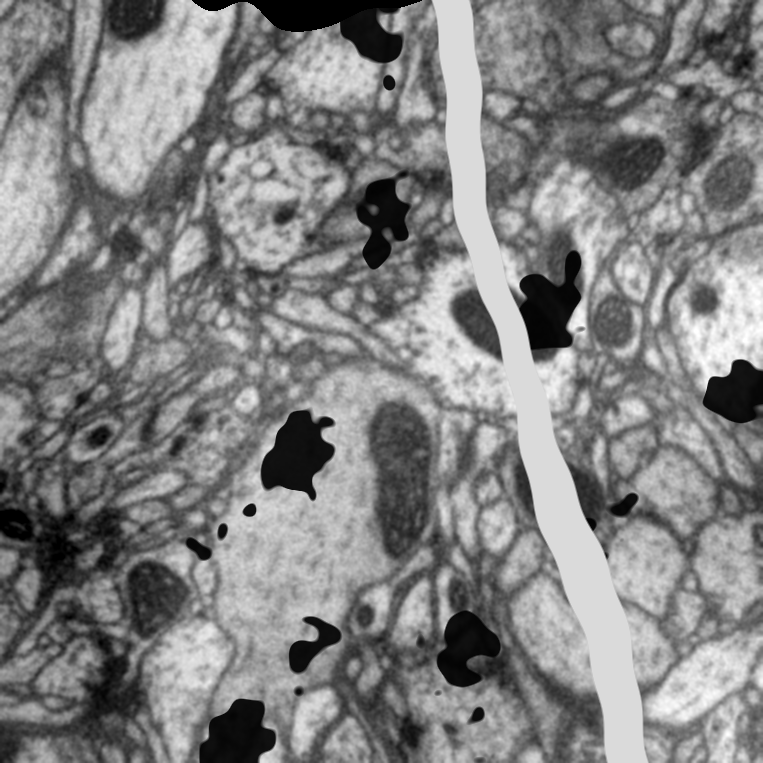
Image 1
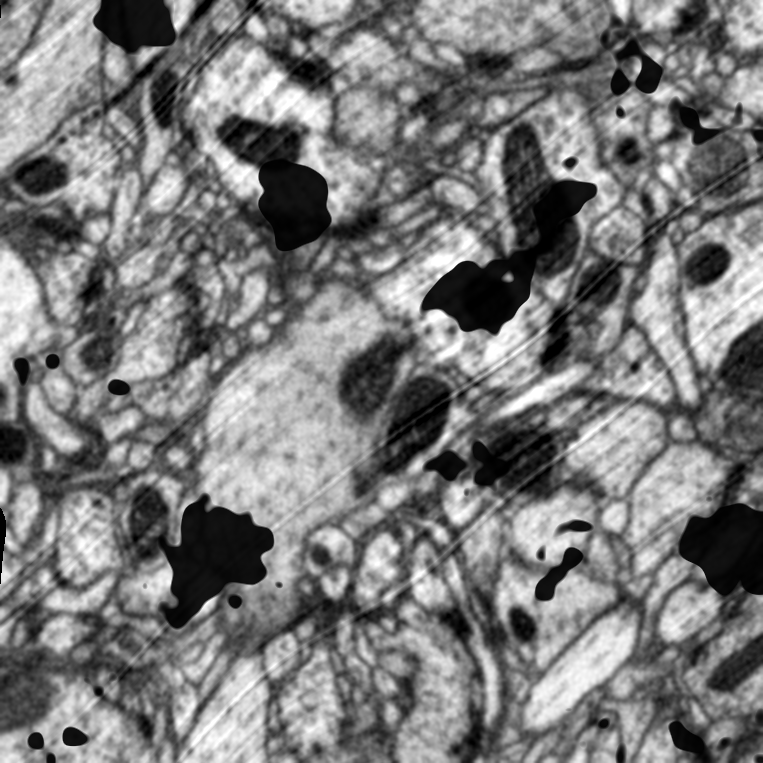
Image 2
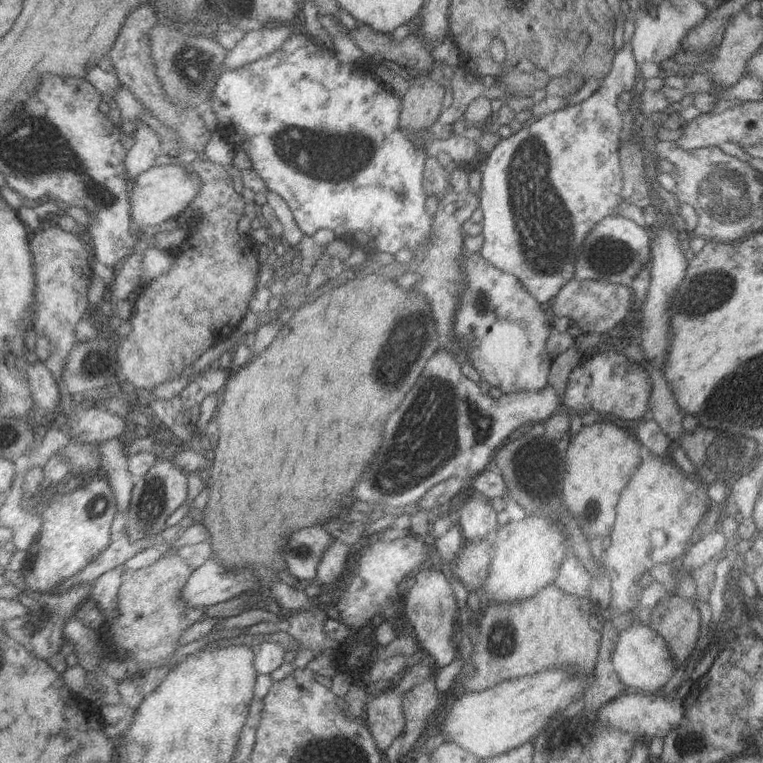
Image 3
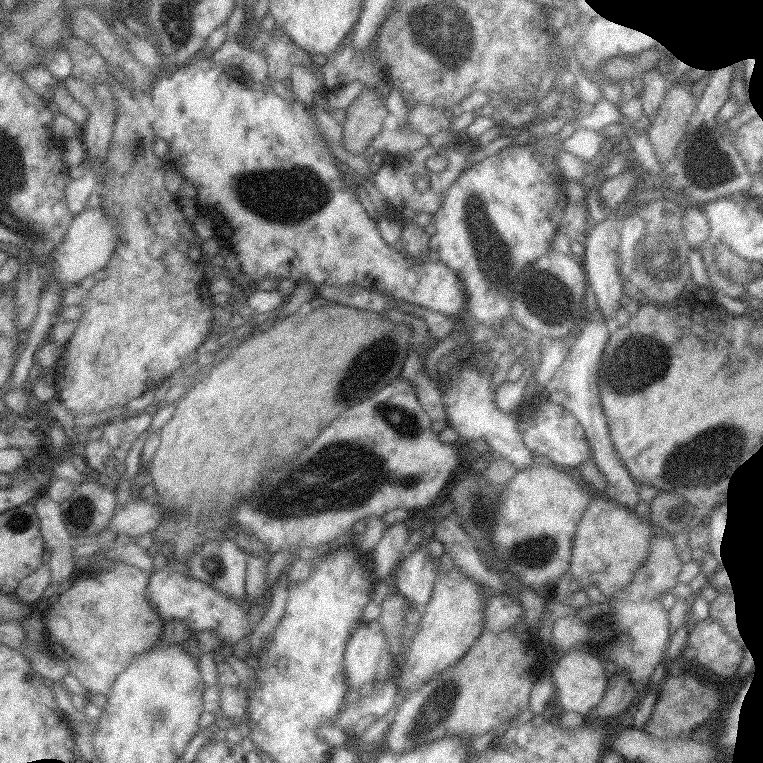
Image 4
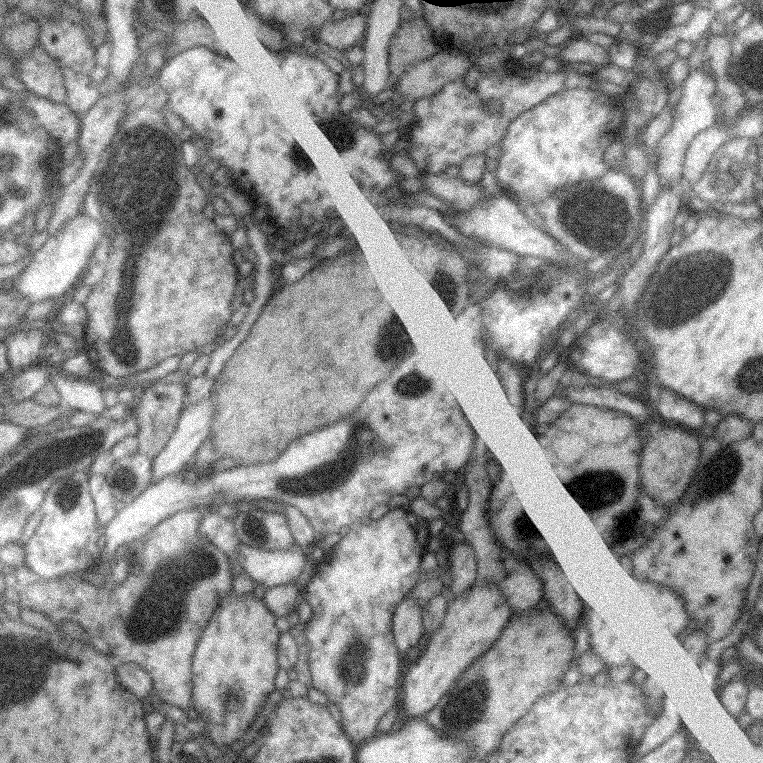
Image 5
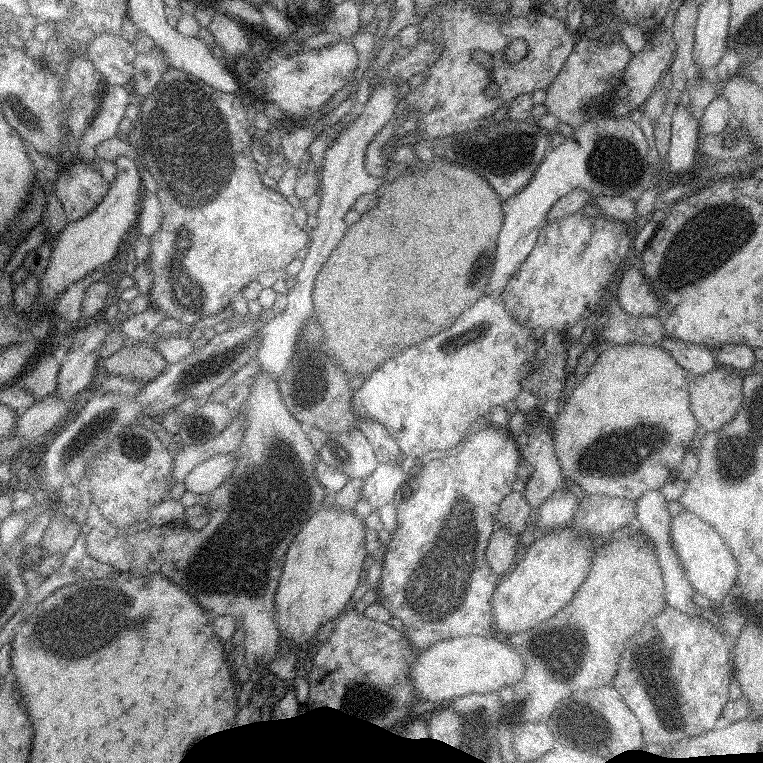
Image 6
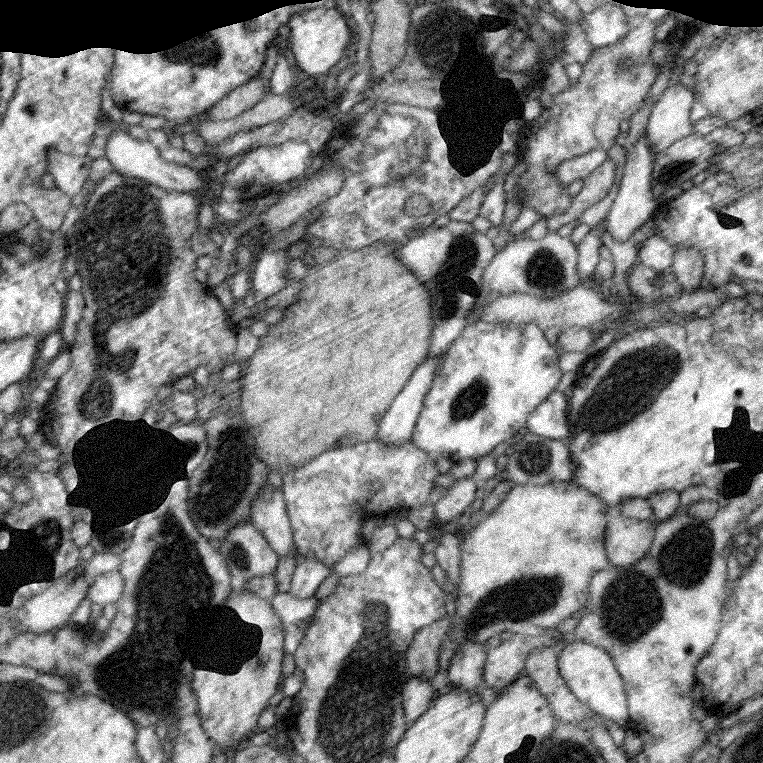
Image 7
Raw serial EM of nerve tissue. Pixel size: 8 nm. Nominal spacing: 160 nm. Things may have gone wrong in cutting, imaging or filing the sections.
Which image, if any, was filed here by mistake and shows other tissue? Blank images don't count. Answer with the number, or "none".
none

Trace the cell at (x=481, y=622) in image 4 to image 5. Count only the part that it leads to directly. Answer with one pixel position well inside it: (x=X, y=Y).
(x=473, y=622)

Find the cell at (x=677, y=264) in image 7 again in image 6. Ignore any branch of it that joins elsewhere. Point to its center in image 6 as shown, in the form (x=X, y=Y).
(x=749, y=101)

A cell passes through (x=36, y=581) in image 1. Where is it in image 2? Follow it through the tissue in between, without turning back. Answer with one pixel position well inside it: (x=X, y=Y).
(x=26, y=510)

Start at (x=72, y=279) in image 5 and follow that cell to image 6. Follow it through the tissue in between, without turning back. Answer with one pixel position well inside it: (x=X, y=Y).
(x=93, y=241)

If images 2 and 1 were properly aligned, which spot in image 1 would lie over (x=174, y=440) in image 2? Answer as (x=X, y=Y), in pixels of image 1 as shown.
(x=174, y=504)

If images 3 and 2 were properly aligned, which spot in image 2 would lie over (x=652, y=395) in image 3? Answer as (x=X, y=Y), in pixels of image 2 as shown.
(x=658, y=375)

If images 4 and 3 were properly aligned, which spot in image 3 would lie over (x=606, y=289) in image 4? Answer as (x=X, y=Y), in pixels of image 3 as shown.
(x=665, y=235)

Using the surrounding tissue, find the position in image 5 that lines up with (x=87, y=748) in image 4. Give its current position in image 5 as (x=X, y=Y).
(x=168, y=754)

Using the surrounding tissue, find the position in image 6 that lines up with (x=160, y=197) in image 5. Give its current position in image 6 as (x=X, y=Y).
(x=213, y=151)

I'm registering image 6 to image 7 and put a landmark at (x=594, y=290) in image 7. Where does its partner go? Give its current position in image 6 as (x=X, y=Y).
(x=656, y=164)

